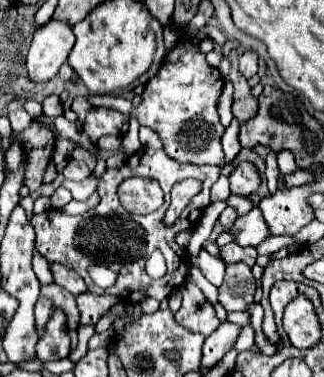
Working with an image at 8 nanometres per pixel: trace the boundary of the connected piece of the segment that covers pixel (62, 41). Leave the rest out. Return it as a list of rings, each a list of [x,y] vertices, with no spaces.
[[[48,20],[48,24],[36,28],[26,60],[30,78],[34,82],[46,82],[54,78],[60,66],[68,60],[72,46],[74,34],[68,22]]]

